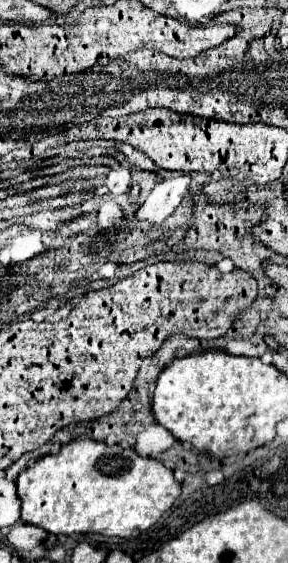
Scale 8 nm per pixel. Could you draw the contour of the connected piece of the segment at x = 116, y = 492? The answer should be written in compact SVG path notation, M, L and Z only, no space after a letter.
M77 438L65 444L59 454L47 454L17 478L17 494L21 498L21 520L35 524L51 534L103 534L103 536L139 536L149 530L179 498L181 484L173 478L173 470L161 460L139 456L133 448L121 450L93 438Z

